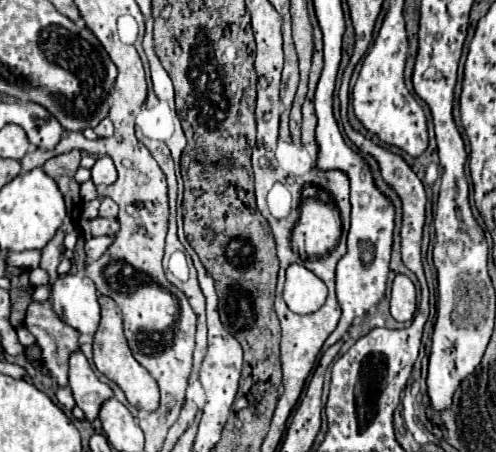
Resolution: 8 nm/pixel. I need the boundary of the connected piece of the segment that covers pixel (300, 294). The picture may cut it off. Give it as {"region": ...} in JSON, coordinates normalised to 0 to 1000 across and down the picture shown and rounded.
{"region":[[[605,580],[581,588],[573,664],[589,690],[625,695],[657,668],[657,655],[661,655],[661,637],[633,602],[625,602]]]}

